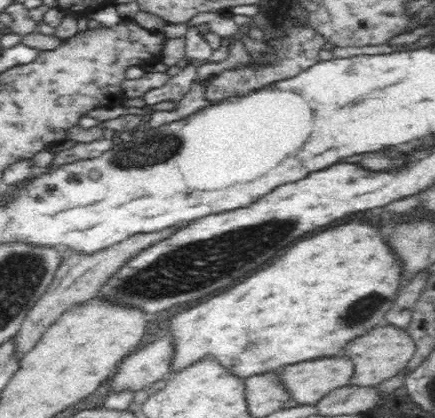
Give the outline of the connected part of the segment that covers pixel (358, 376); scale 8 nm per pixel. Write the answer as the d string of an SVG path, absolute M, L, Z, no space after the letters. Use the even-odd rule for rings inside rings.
M386 325L368 330L367 334L355 338L345 346L347 356L353 360L354 372L349 384L357 387L375 387L384 380L401 374L415 354L416 346L409 334L395 326Z

